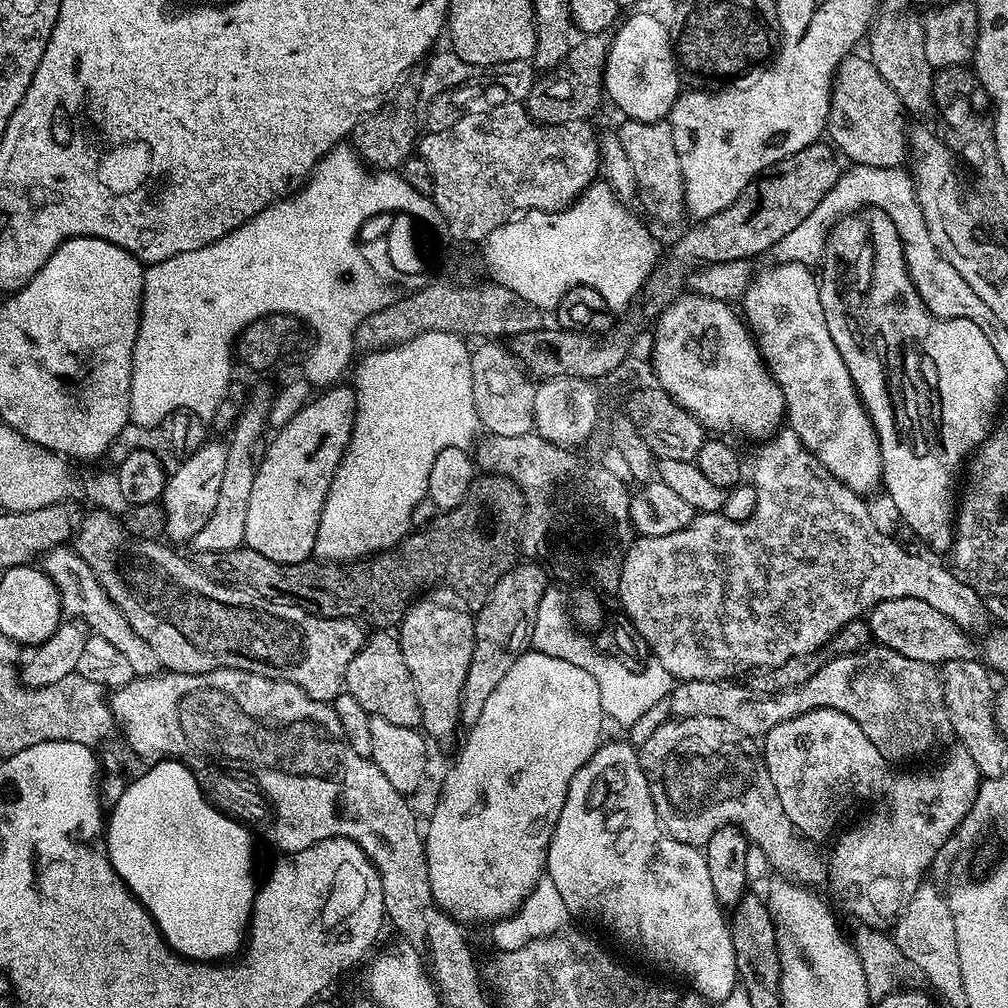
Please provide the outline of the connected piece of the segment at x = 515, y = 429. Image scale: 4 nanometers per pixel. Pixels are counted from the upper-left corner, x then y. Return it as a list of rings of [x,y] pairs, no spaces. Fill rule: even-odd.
[[[484,342],[472,354],[474,378],[474,406],[481,425],[494,436],[517,436],[533,431],[534,394],[533,381],[519,360],[500,342]]]

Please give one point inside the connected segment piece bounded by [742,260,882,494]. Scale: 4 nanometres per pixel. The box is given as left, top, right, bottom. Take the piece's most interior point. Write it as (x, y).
(782, 308)

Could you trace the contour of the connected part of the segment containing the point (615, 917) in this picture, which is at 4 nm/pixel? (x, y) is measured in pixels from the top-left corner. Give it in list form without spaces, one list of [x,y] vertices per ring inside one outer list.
[[[601,743],[591,758],[580,767],[578,774],[574,774],[574,778],[570,782],[570,790],[566,794],[566,802],[562,806],[562,814],[558,814],[558,822],[554,826],[554,834],[548,847],[546,875],[554,882],[554,886],[558,886],[558,894],[562,894],[562,902],[566,902],[566,910],[573,917],[585,916],[588,920],[597,920],[602,927],[609,928],[614,935],[621,936],[626,943],[641,948],[650,963],[661,964],[662,967],[669,968],[674,975],[681,976],[688,983],[685,985],[699,996],[704,996],[713,1002],[730,998],[730,994],[738,986],[732,930],[726,923],[725,909],[721,908],[720,903],[716,901],[714,885],[710,882],[710,870],[706,866],[706,858],[701,849],[691,848],[689,844],[678,842],[664,831],[664,826],[660,823],[656,813],[654,798],[650,794],[650,786],[646,782],[646,774],[640,765],[637,749],[631,743],[623,743]]]

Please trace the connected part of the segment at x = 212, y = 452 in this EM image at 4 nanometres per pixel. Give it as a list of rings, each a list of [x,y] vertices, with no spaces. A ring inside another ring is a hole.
[[[209,439],[199,448],[191,449],[188,456],[179,461],[178,467],[169,475],[162,507],[164,509],[164,531],[167,539],[190,542],[206,526],[210,514],[214,514],[214,506],[218,506],[218,493],[222,491],[222,474],[226,471],[227,443]],[[184,460],[184,461],[183,461]],[[180,468],[180,469],[179,469]],[[172,539],[172,540],[171,540]]]

